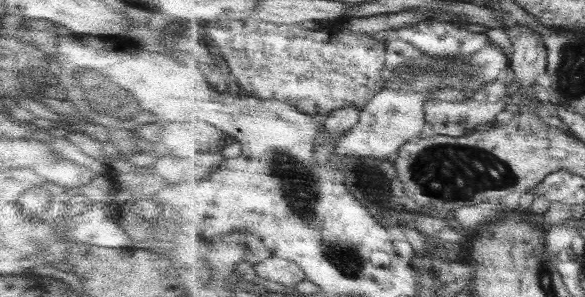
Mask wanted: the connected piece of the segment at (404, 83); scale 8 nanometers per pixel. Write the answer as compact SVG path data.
M391 35L390 42L386 42L386 44L385 90L394 88L408 92L436 92L436 90L447 86L459 86L460 88L470 88L470 90L476 92L491 82L491 76L504 79L505 70L507 70L510 60L507 54L501 52L501 50L497 50L495 62L491 60L491 50L481 50L481 52L471 54L469 57L457 57L453 60L438 59L425 54L423 50L415 48L409 42L400 40L395 35Z

